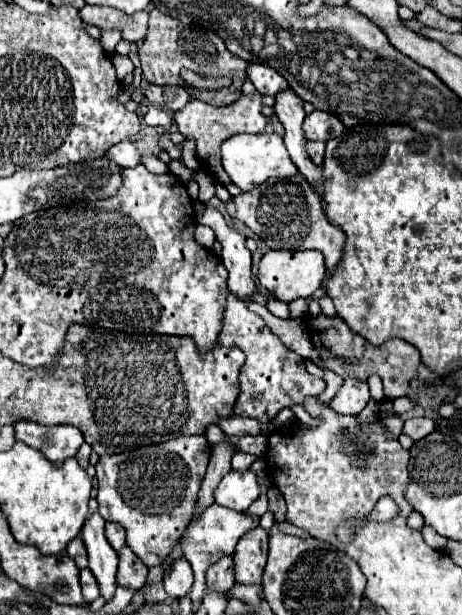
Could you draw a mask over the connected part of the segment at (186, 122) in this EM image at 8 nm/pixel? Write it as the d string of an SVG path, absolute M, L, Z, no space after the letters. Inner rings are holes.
M253 92L253 94L241 94L241 98L229 106L211 106L211 104L205 104L201 100L195 100L191 98L181 110L177 110L173 114L173 120L179 128L179 132L185 136L185 138L191 138L195 140L197 144L197 158L199 158L199 164L201 164L201 170L205 170L211 178L219 180L223 186L227 186L231 180L227 176L227 172L223 170L221 166L221 144L235 136L235 134L243 134L243 132L251 132L251 134L259 134L265 130L267 126L267 118L263 116L261 108L263 108L263 102L261 102L261 94L259 92Z

